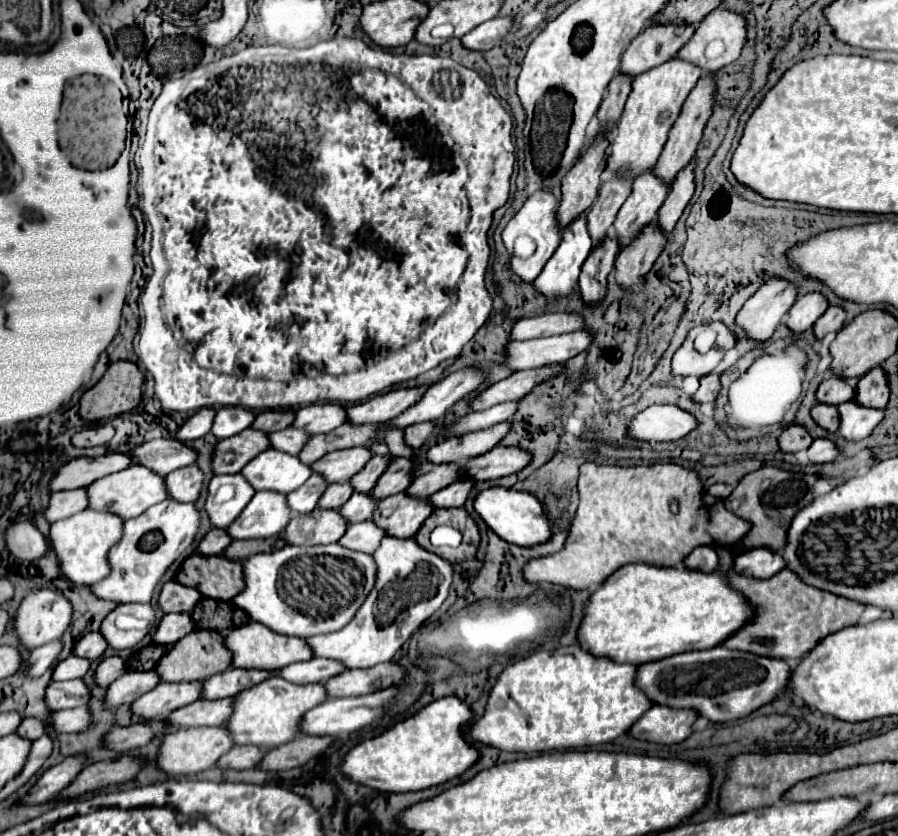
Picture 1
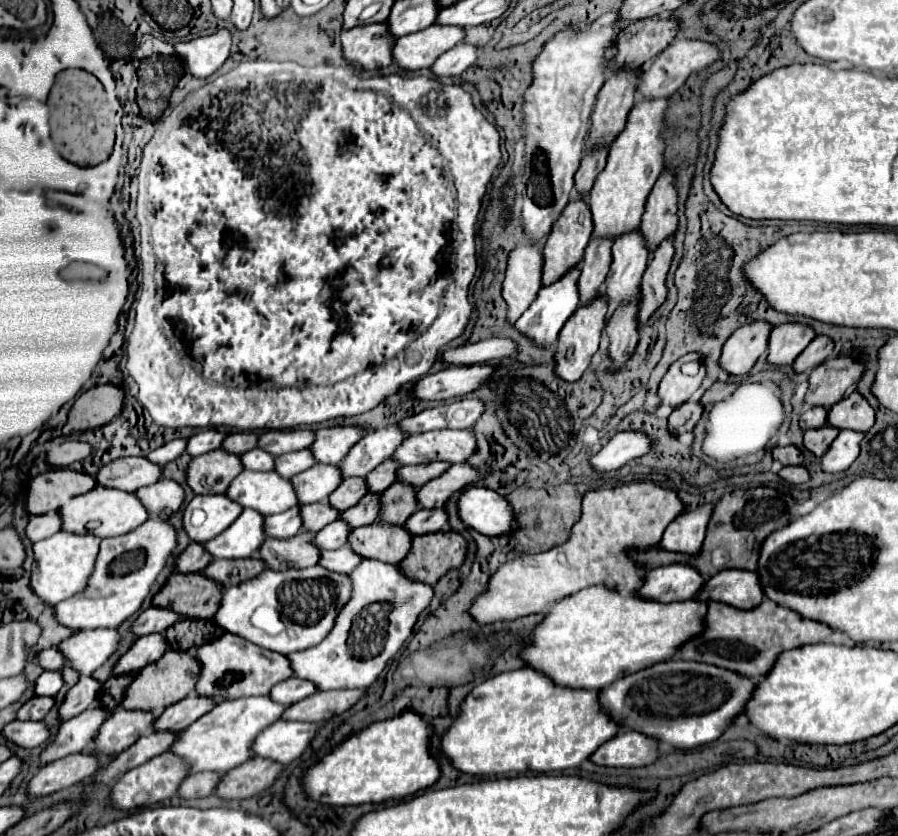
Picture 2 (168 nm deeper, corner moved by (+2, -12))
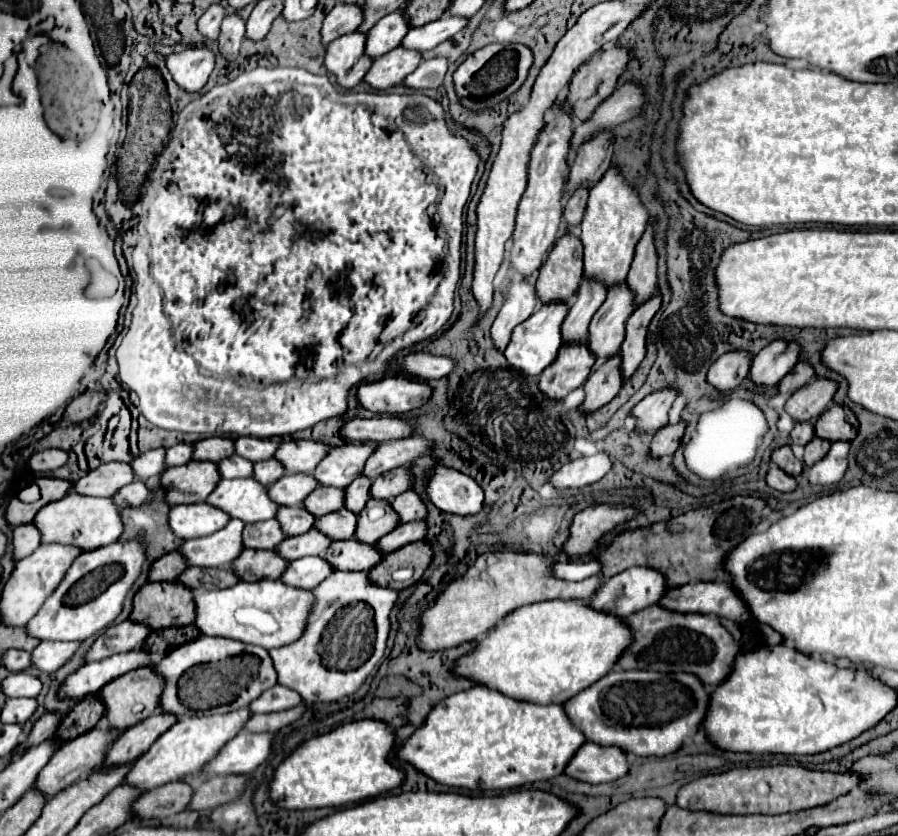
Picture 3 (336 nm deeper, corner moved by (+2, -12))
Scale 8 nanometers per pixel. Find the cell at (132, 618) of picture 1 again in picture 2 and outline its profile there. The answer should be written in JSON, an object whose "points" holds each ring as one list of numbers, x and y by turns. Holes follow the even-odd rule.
{"points":[[118,627,114,629,88,629,68,637,58,645,60,651,66,651,68,659,72,659,72,667,80,671,80,675,90,675,94,669,106,663,106,659,118,651,120,647]]}

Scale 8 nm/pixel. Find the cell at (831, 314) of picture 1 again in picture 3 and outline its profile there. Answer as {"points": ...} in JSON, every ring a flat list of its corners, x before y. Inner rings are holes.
{"points":[[800,361,780,383,778,383,778,395,786,395,786,393,794,393,800,387,804,387,806,383,810,383,810,379,814,377,814,371,808,363]]}

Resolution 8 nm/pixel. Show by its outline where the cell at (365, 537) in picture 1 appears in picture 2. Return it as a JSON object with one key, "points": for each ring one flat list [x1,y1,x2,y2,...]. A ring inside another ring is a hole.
{"points":[[348,545,334,549,334,551,322,551,320,553,320,565,324,565,330,571,340,571,340,573,352,573,362,561,362,555,354,553]]}

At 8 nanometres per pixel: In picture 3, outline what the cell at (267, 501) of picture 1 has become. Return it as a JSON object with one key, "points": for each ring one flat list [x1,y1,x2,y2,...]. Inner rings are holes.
{"points":[[232,519,224,529,198,539,184,541,178,551,186,559,186,565,198,565,198,567,216,567,216,569,228,569,236,555,240,555,240,531,244,529,244,523,238,519]]}

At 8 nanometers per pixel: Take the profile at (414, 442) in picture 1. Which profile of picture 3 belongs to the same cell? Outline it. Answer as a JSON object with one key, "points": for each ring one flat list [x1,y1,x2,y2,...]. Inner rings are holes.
{"points":[[362,475,358,479,354,479,346,489,344,489,344,509,352,511,352,513,360,513,366,505,366,501,370,499,368,495,368,487,372,485,370,479,362,479]]}

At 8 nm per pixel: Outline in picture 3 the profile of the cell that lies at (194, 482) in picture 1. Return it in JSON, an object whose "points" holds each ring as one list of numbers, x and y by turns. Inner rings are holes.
{"points":[[134,481,134,483,124,485,120,491,116,491,116,495,112,499,118,507,138,507,148,497,150,497,148,487,144,487,142,481]]}

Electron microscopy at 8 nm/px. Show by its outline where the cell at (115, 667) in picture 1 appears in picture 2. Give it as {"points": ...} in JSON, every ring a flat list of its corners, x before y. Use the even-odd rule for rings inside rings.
{"points":[[80,677,80,681,68,691,66,701,60,707,60,717,72,719,76,715,80,715,82,711,86,711,90,705,94,705,98,701,102,683,94,677]]}

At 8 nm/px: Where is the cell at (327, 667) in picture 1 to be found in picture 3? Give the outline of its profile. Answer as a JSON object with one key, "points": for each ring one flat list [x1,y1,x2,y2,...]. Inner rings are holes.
{"points":[[274,685,268,691,264,691,258,699,250,703,252,713,274,713,274,711,284,711,300,705,300,695,296,691,288,691,288,687]]}

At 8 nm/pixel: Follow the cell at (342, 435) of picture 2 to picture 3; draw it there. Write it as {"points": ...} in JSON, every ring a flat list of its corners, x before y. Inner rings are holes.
{"points":[[286,441,274,453,286,473,312,473,320,459,328,453,328,447,318,441]]}

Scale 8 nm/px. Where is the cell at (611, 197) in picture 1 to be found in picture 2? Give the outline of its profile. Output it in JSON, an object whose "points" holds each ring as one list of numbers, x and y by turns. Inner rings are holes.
{"points":[[592,237,586,251,584,251,584,259,580,263,580,279,578,279,578,293,580,293,580,303,588,303,592,301,592,297,596,297,600,293,600,287,606,279,606,273,610,269,610,261,612,261,612,247,614,239,596,239]]}

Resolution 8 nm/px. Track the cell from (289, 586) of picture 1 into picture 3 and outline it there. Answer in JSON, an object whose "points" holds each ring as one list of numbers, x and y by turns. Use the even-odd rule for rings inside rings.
{"points":[[280,581,236,583,228,589,194,591,194,605,194,625,202,635,226,637,272,649,300,637,300,631,304,631,304,619,308,617,308,607,312,607,312,593,288,587]]}

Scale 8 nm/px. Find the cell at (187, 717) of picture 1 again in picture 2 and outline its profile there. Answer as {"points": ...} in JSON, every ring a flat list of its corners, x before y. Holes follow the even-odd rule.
{"points":[[152,729,150,735,140,737,130,749,122,751,112,763,106,763,102,771,98,771,94,775,94,783,110,783,114,781,118,775,126,773,132,767,138,767,142,763,146,763,148,759,170,751,170,747,176,743,176,737,180,733,172,733,172,731,160,731,160,729]]}

